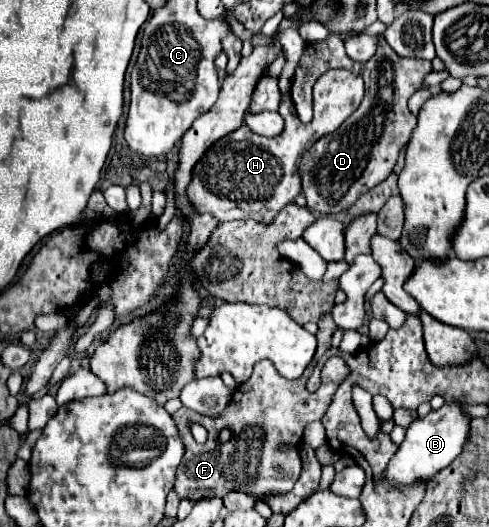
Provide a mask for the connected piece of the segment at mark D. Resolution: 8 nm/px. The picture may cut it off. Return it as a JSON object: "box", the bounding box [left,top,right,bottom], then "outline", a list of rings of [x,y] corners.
{"box":[290,37,432,215],"outline":[[[380,37],[376,55],[366,63],[314,61],[314,65],[296,65],[290,95],[300,119],[312,117],[312,87],[326,69],[348,69],[360,73],[366,83],[362,107],[358,107],[358,111],[354,111],[338,131],[312,145],[300,163],[306,207],[324,215],[338,215],[350,209],[362,193],[370,191],[392,173],[400,149],[408,143],[410,133],[416,127],[416,117],[408,109],[408,99],[416,91],[424,89],[424,77],[432,73],[432,63],[398,57]]]}

